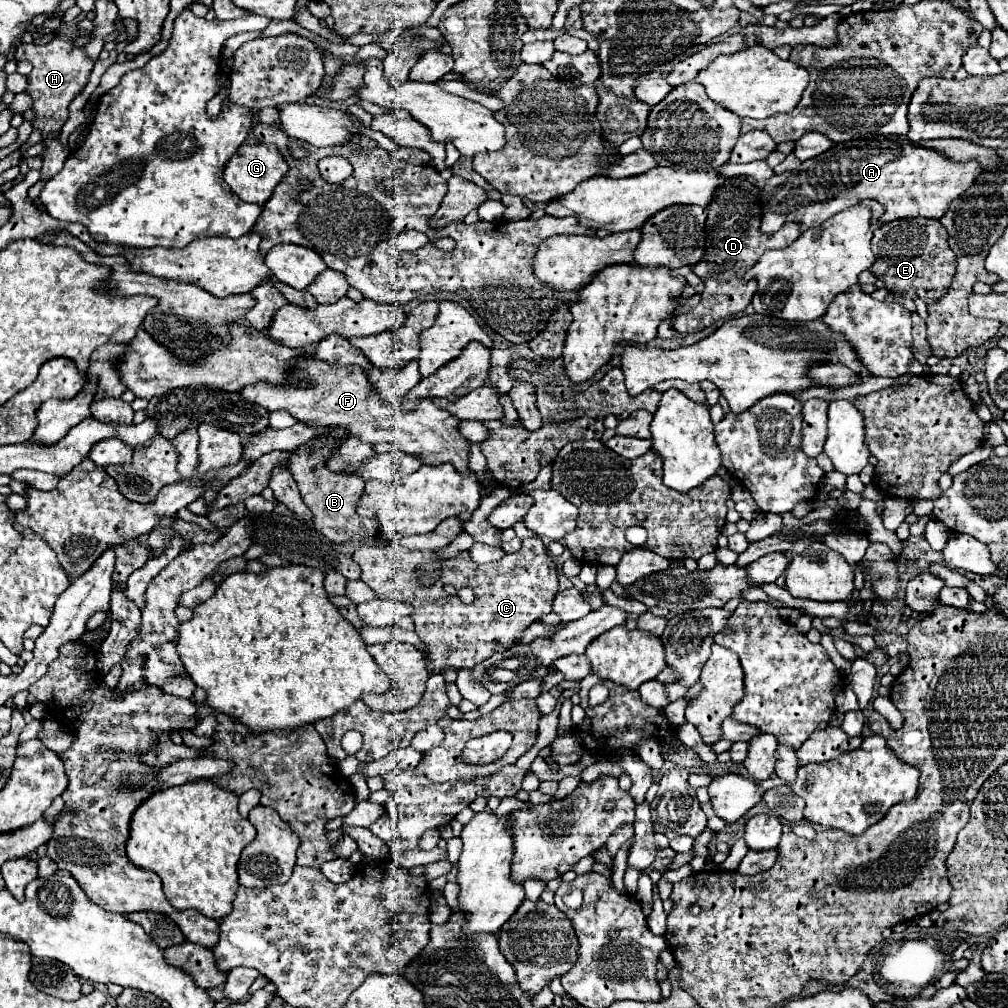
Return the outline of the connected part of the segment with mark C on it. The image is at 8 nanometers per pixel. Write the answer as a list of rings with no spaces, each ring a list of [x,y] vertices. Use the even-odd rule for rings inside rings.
[[[540,537],[524,539],[518,553],[488,565],[476,565],[468,551],[442,559],[436,553],[410,551],[398,543],[388,543],[384,547],[362,545],[354,551],[352,559],[360,565],[360,579],[370,585],[380,599],[398,599],[414,605],[410,617],[416,623],[418,637],[430,651],[430,673],[440,673],[444,667],[472,669],[472,665],[482,663],[496,651],[516,645],[530,623],[540,621],[542,615],[552,611],[552,597],[558,593],[556,565],[546,553],[546,545]],[[426,561],[436,561],[442,567],[434,585],[420,585],[416,571],[410,571],[410,567],[420,567]],[[464,585],[470,585],[476,593],[472,605],[464,605],[456,595],[456,589]]]

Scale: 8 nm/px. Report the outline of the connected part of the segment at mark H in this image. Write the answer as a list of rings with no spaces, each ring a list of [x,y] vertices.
[[[54,37],[46,45],[22,43],[16,49],[14,57],[18,61],[28,59],[34,65],[32,73],[28,75],[28,89],[26,89],[26,93],[34,99],[34,111],[36,111],[34,129],[40,129],[42,137],[48,137],[50,133],[60,131],[68,119],[68,105],[88,83],[94,61],[88,59],[88,55],[84,53],[82,47],[74,47],[70,37]]]

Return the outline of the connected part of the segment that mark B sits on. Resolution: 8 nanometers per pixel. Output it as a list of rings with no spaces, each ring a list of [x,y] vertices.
[[[330,427],[324,437],[316,437],[316,441],[310,441],[308,445],[300,445],[300,449],[294,449],[288,459],[288,471],[292,473],[294,481],[298,483],[300,495],[308,509],[314,515],[314,527],[320,531],[326,541],[330,543],[346,543],[346,541],[370,541],[376,533],[380,533],[376,519],[364,519],[356,513],[356,503],[360,495],[364,493],[364,479],[360,475],[352,473],[336,473],[326,467],[326,461],[330,459],[332,451],[350,437],[348,429]]]

